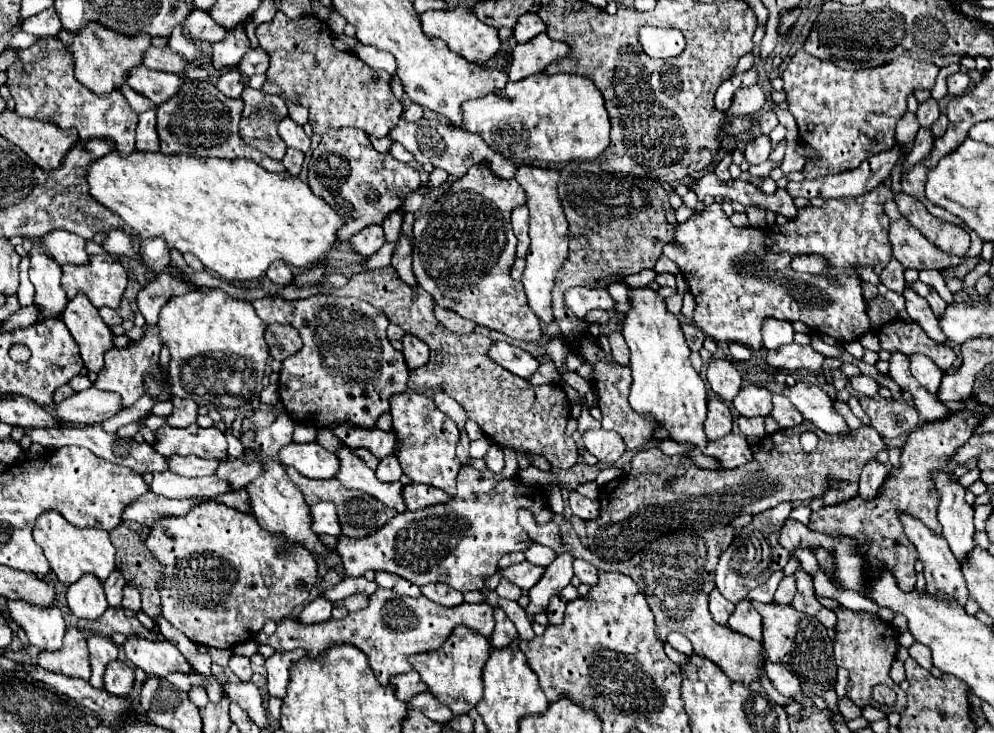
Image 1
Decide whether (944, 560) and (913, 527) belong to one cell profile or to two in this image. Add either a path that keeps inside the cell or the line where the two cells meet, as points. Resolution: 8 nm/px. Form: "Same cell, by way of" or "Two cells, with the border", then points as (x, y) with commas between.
Same cell, by way of (926, 535)

